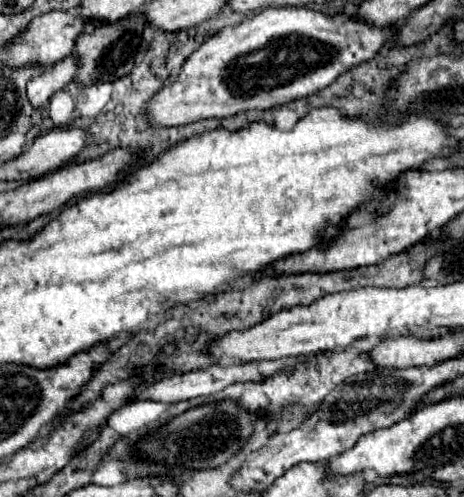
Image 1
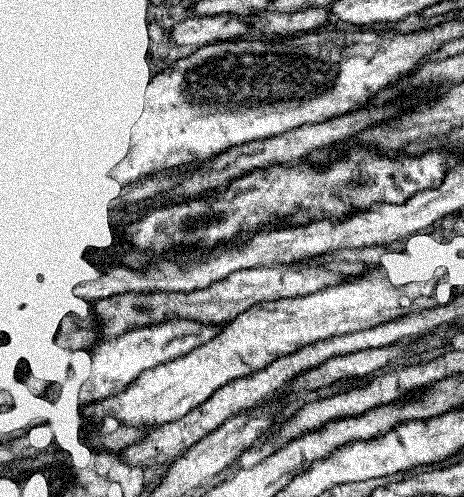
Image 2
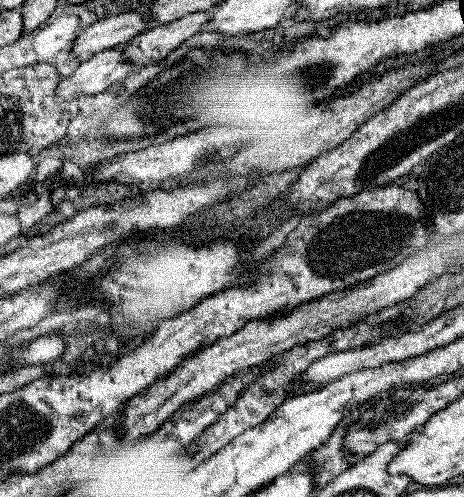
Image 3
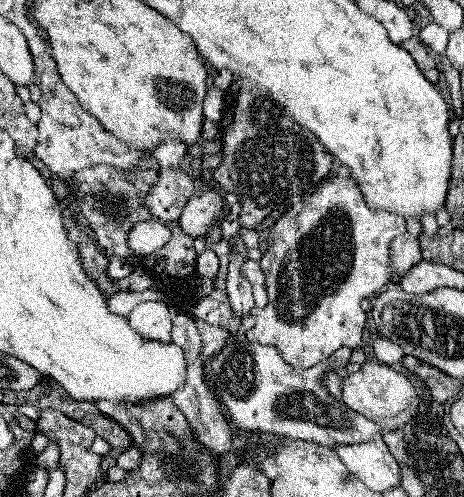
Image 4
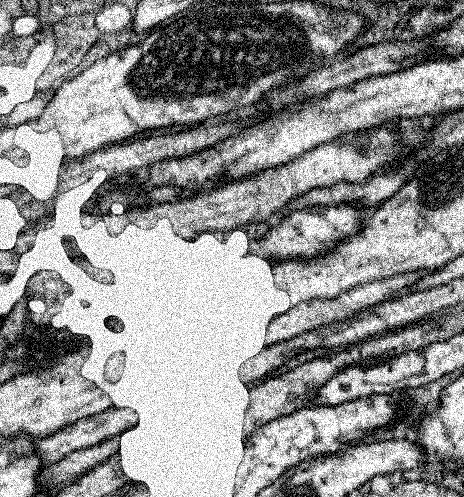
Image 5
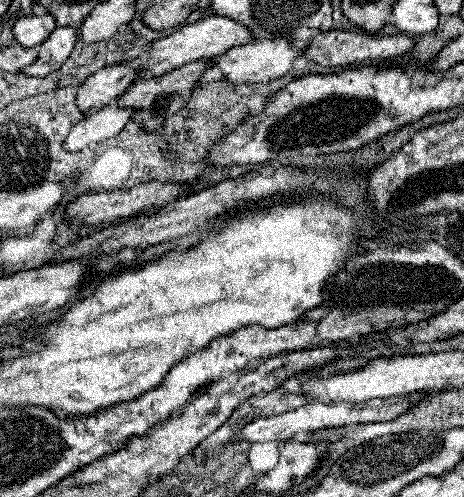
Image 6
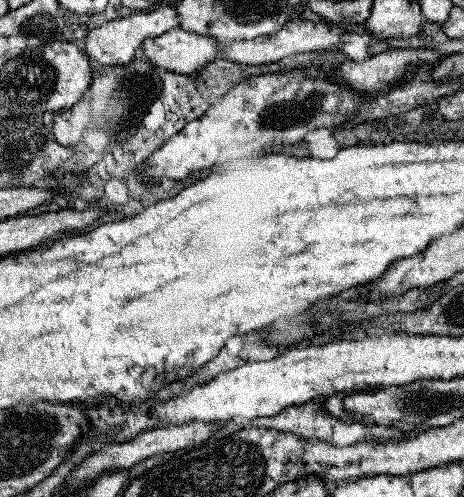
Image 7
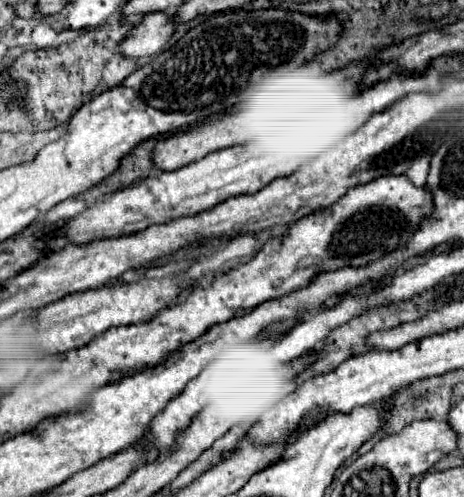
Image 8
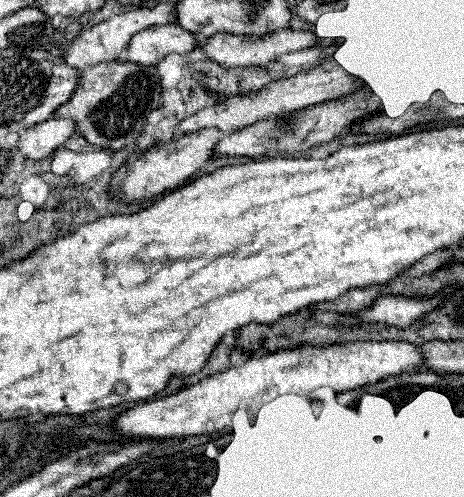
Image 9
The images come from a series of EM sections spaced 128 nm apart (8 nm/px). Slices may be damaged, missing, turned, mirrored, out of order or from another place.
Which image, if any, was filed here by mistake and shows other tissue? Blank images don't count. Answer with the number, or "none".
4

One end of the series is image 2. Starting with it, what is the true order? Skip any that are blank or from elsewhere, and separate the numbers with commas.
2, 5, 8, 3, 6, 1, 7, 9

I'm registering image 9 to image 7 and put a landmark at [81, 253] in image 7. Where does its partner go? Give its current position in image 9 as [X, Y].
[74, 263]

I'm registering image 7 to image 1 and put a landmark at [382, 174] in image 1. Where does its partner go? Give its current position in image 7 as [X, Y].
[408, 212]

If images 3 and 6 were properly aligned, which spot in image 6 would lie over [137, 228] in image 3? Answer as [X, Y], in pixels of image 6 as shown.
[156, 261]

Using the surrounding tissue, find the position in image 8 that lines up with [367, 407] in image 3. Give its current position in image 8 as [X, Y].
[382, 391]

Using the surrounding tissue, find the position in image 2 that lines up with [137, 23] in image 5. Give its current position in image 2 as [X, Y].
[153, 57]

